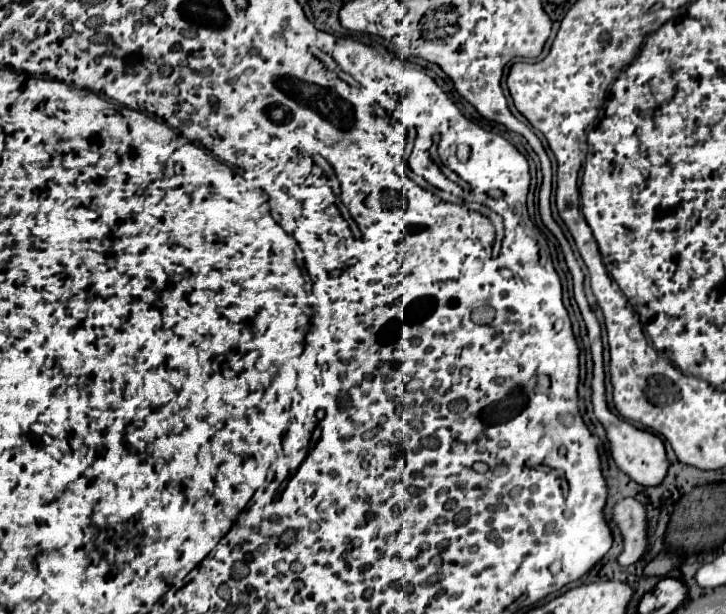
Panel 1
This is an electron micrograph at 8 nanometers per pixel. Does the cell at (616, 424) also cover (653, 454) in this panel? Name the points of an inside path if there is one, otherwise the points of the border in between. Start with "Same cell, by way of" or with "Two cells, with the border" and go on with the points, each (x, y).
Same cell, by way of (635, 436)

